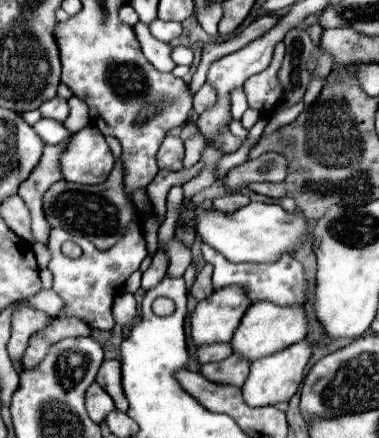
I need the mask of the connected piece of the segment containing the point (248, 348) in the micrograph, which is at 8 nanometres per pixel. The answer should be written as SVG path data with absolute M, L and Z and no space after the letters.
M256 302L244 314L232 338L232 348L246 360L254 362L262 356L270 356L292 346L294 342L300 342L306 334L308 334L308 312L304 306L278 306L272 302Z

